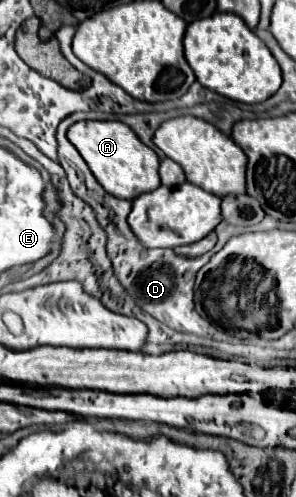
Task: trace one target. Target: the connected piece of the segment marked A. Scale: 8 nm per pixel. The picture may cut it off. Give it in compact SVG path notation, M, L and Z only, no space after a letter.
M75 122L67 130L67 140L77 148L97 182L111 194L123 200L135 200L137 196L151 192L153 188L159 188L159 158L157 154L141 144L131 128L125 128L121 122Z

